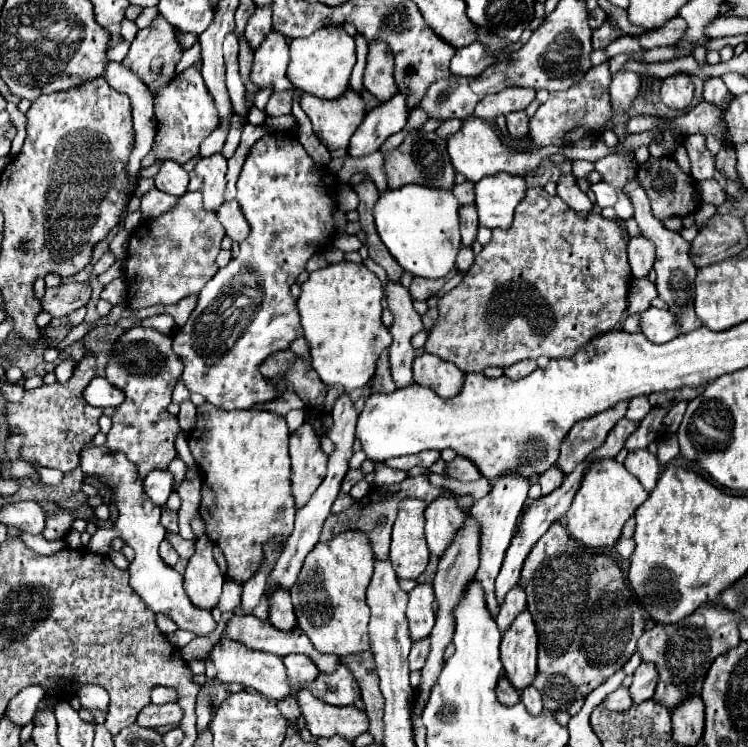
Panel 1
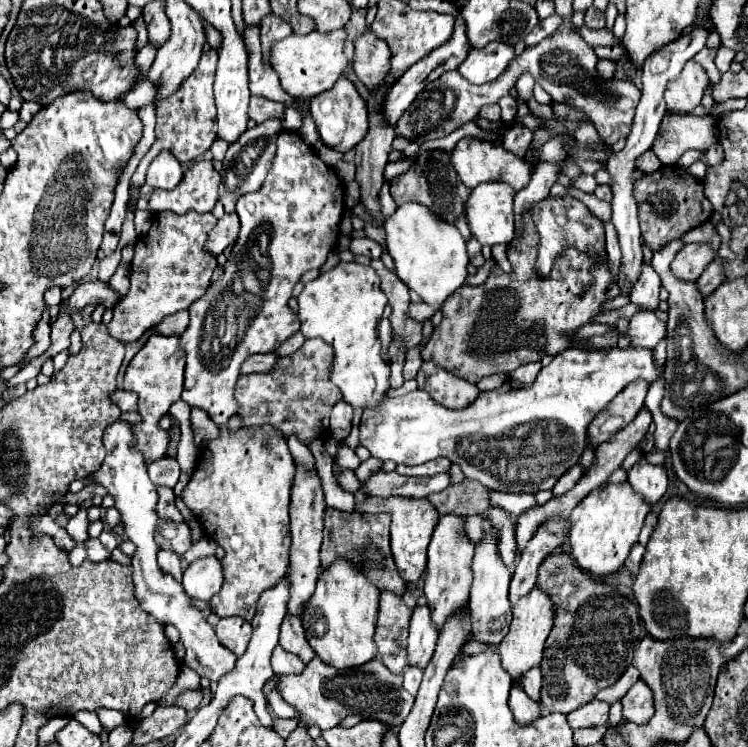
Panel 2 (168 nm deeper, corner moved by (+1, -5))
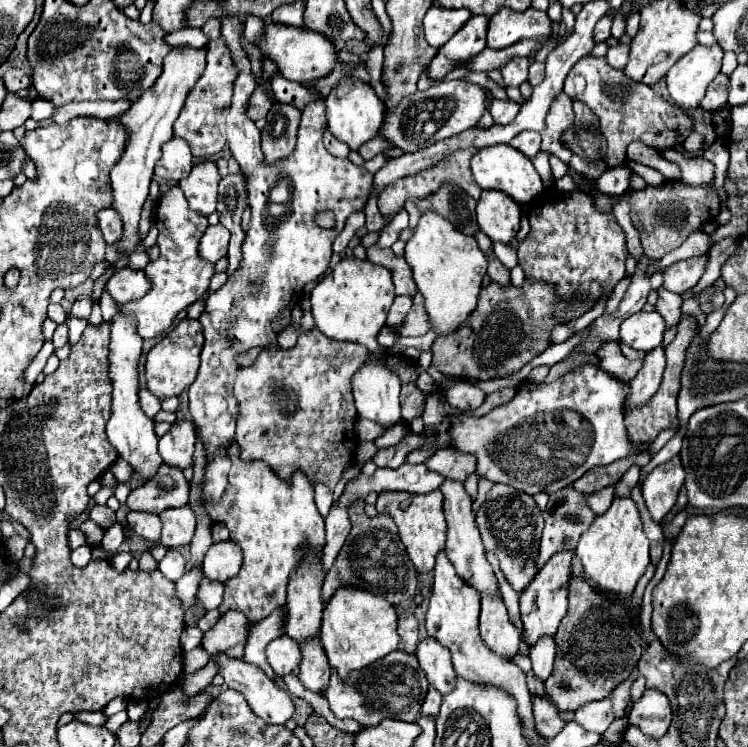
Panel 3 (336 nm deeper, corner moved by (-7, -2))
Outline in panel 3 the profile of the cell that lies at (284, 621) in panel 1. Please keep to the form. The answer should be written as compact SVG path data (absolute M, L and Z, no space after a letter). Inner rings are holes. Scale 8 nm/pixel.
M318 639L302 641L300 651L302 651L302 665L298 679L308 691L322 693L322 689L326 689L330 681L330 665L322 645L318 643Z

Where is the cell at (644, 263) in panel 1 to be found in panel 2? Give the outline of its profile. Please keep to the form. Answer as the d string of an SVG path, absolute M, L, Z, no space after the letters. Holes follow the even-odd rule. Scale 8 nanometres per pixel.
M642 262L642 276L638 276L638 284L634 284L630 292L630 300L642 308L654 310L658 308L658 292L660 292L660 278L648 262Z

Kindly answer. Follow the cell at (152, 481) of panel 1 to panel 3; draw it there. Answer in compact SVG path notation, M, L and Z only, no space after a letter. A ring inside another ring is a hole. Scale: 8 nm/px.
M176 421L170 431L160 439L160 455L164 463L174 465L178 469L192 467L192 453L196 443L196 431L192 421Z

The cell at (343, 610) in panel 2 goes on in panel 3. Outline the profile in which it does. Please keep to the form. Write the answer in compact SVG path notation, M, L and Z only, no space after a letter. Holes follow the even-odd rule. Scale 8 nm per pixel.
M352 587L338 589L336 595L324 607L320 629L320 643L330 659L330 667L340 677L348 677L350 671L364 669L366 665L396 651L400 645L396 625L398 625L396 609L384 597Z

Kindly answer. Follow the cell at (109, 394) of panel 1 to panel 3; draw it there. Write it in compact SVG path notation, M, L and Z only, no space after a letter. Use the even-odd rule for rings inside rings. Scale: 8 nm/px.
M140 389L140 403L142 403L144 413L146 413L150 419L154 419L156 413L160 411L160 401L158 401L158 397L154 397L148 389Z

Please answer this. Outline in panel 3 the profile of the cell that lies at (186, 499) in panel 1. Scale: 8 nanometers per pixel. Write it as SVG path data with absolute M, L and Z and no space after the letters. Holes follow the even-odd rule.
M190 569L188 573L184 573L184 577L180 577L180 581L176 583L176 595L182 601L182 609L184 615L190 613L190 607L196 601L196 589L198 589L198 579L200 579L200 569Z

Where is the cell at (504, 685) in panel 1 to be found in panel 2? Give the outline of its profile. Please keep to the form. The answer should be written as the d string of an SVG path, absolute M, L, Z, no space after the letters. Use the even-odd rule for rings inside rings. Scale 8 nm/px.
M516 684L510 690L508 706L510 706L510 710L512 710L518 724L530 724L532 720L536 720L540 716L540 704L538 702L534 704L534 700L530 700L526 696L526 692Z

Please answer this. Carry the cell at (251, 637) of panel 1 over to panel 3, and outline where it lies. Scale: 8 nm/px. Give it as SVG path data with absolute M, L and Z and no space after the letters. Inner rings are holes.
M228 611L224 613L218 623L204 633L200 647L212 657L214 653L226 653L228 657L240 659L244 655L244 643L248 633L248 619L244 613Z

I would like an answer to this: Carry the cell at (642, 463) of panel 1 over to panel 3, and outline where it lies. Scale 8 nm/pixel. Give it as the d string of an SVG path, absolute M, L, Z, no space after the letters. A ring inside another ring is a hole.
M680 455L672 457L668 463L658 465L642 485L642 495L646 509L654 523L660 523L668 511L676 505L676 497L684 485L684 469Z

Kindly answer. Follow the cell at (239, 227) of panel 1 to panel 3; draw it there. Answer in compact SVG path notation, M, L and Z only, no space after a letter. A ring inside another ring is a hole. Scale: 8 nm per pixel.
M220 223L214 227L208 227L200 239L200 245L198 245L200 257L208 263L216 263L218 259L222 259L226 255L228 239L230 239L230 233Z

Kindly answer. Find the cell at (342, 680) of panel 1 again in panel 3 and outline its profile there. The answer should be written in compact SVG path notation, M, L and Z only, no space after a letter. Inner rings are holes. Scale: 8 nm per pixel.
M392 651L380 661L368 665L362 671L350 673L346 683L342 683L332 671L330 687L324 691L324 697L330 703L330 709L340 719L356 719L362 727L378 725L382 719L400 719L400 721L416 721L422 697L426 697L428 681L426 673L422 673L416 655L406 651Z

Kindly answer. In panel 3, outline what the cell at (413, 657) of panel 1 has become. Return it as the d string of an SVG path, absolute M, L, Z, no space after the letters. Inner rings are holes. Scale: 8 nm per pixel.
M430 687L428 689L428 695L426 695L426 701L424 701L422 709L420 709L420 715L436 717L438 711L440 711L440 705L442 705L442 695L434 687Z

